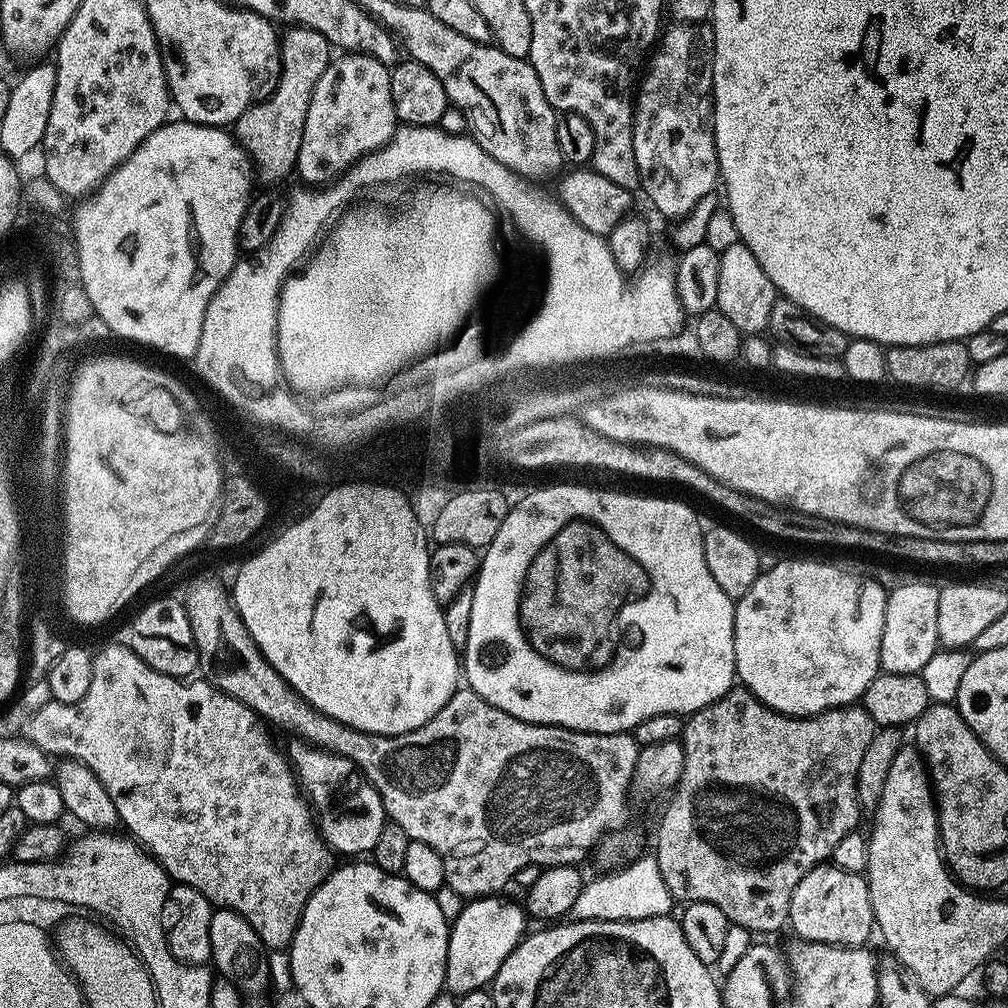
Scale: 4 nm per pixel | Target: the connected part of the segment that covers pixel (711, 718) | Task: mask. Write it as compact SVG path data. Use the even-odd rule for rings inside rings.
M733 690L723 699L714 701L710 707L691 713L684 726L682 743L685 749L690 750L695 763L701 769L708 769L712 773L714 778L712 789L716 792L714 799L708 803L701 803L695 811L699 831L697 840L692 842L691 851L688 851L687 856L687 881L692 900L701 900L718 906L718 910L722 910L722 914L726 914L728 921L747 928L752 934L776 932L780 927L785 927L788 924L790 898L794 898L794 886L798 886L798 882L802 882L802 878L806 878L806 874L810 874L810 870L821 867L831 857L834 846L838 846L838 842L842 842L842 838L846 838L846 834L859 825L856 823L859 822L860 816L862 817L862 809L856 793L858 770L862 763L862 756L866 754L867 747L870 746L877 729L877 724L872 721L872 716L863 706L831 708L829 712L821 712L819 716L793 718L773 712L768 705L756 699L747 690Z

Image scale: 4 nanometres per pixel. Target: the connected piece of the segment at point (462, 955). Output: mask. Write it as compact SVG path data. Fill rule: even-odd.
M493 894L469 899L469 904L451 921L448 937L448 963L454 967L451 969L450 976L458 983L465 984L463 986L465 989L480 990L491 985L492 979L496 977L502 966L502 962L506 962L506 958L520 945L521 940L526 935L526 929L524 929L525 909L521 905L520 909L514 901L503 900L504 898L503 895Z

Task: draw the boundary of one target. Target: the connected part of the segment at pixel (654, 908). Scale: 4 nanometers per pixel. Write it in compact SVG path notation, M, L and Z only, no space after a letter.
M645 854L633 859L625 868L609 876L596 876L587 881L578 902L574 902L572 920L641 920L669 915L674 899L663 880L662 870L655 855Z

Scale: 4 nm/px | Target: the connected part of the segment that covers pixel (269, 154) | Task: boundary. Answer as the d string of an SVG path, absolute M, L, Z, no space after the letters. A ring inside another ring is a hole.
M292 26L292 29L285 36L283 33L278 41L280 85L276 89L273 87L263 98L257 99L234 124L240 142L248 149L259 169L261 166L268 176L284 176L295 169L298 150L304 145L306 114L312 105L312 95L330 63L328 39L318 34L318 30Z

